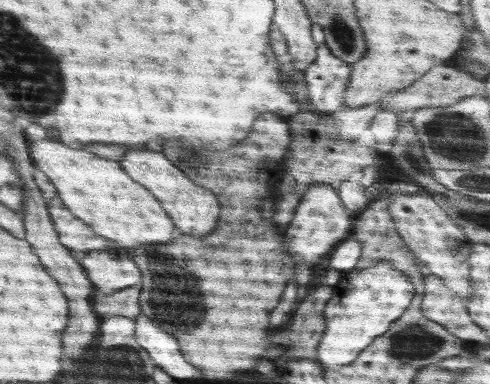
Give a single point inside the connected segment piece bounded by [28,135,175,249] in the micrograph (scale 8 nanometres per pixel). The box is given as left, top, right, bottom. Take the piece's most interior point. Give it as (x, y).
(96, 190)

